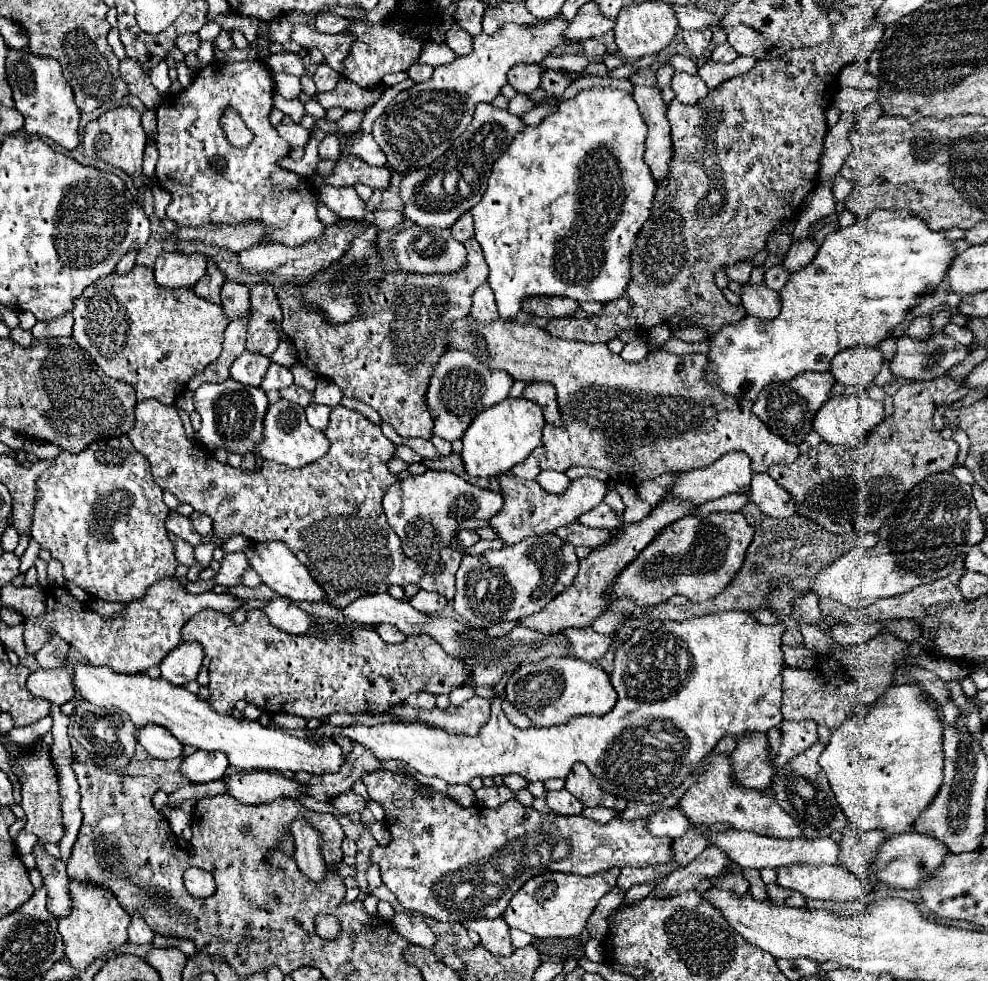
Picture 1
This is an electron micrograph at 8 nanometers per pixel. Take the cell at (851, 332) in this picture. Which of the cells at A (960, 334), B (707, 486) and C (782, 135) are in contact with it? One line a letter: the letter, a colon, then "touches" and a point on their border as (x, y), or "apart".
A: apart
B: apart
C: touches (727, 324)

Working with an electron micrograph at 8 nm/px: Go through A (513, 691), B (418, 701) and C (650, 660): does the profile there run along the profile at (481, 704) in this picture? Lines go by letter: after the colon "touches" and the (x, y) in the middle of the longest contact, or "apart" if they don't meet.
A: apart
B: touches (419, 707)
C: touches (451, 731)

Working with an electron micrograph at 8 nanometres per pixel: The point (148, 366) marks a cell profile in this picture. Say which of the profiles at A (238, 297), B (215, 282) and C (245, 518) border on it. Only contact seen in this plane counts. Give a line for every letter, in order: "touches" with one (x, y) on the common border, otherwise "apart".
A: touches (223, 313)
B: touches (204, 299)
C: touches (158, 401)

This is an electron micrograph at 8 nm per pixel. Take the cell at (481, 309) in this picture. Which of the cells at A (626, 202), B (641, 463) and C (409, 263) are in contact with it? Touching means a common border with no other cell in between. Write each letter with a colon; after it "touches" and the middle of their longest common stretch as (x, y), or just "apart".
A: touches (494, 299)
B: touches (480, 322)
C: apart

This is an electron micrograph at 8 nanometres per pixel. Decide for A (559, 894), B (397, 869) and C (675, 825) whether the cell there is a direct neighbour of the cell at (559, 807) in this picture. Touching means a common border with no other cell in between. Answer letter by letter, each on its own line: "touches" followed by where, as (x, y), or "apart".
A: apart
B: touches (566, 815)
C: apart

